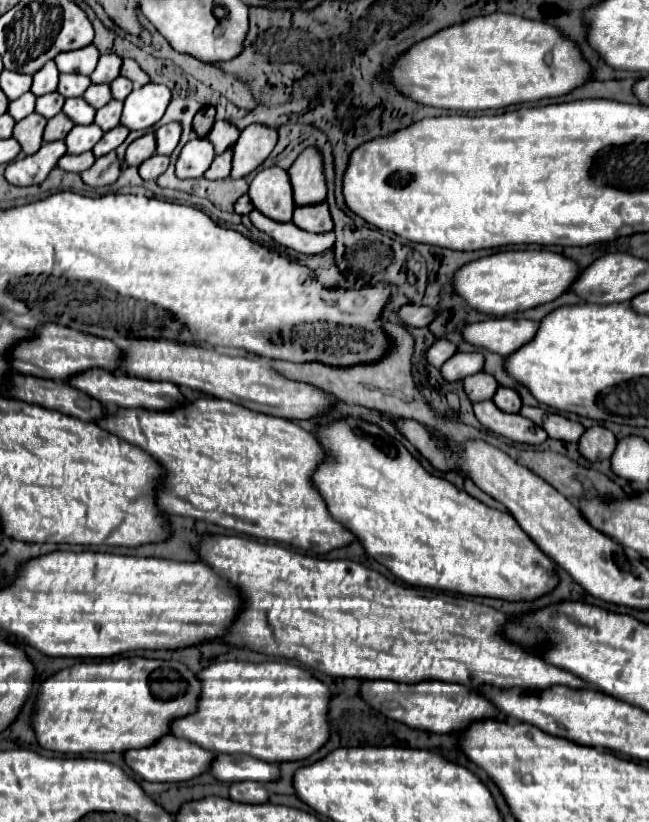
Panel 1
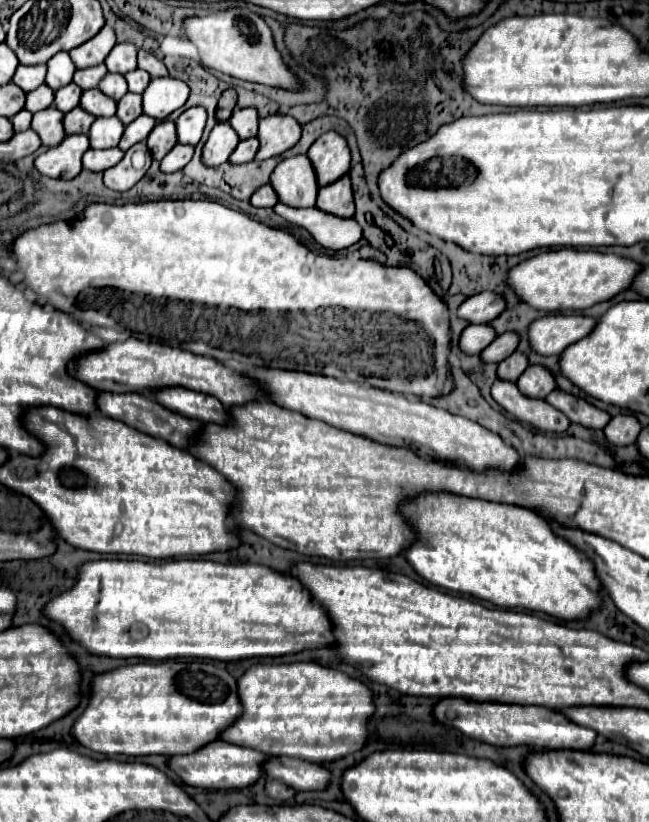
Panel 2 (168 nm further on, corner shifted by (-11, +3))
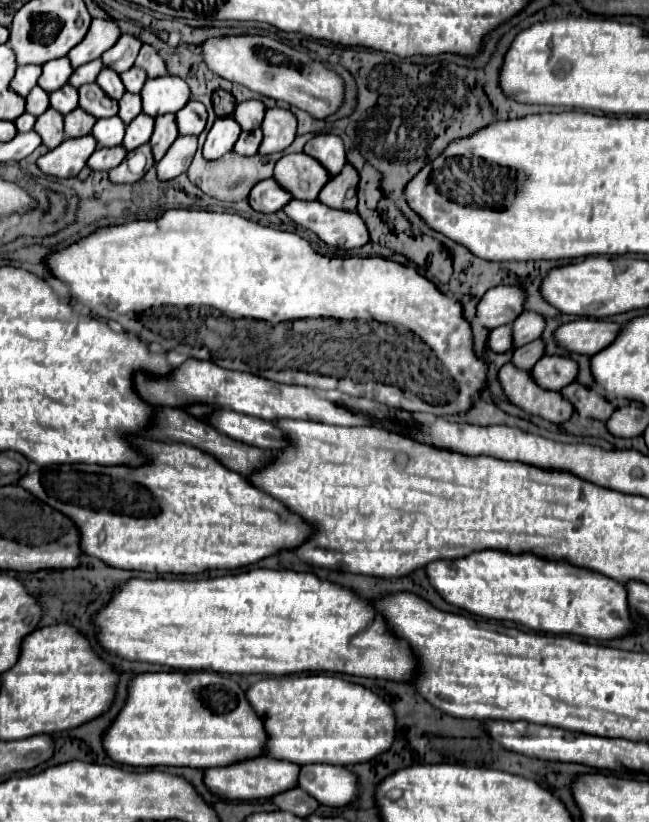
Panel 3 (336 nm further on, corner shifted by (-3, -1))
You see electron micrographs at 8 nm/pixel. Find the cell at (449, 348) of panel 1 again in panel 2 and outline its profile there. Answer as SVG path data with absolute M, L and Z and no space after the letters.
M471 324L471 326L467 326L461 332L461 336L459 336L459 348L465 354L479 354L493 338L495 338L493 328L485 326L485 324L481 324L481 326Z

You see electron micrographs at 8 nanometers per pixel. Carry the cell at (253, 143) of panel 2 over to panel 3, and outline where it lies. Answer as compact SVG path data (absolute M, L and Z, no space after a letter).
M261 128L257 130L251 130L251 132L241 132L237 144L235 144L235 152L241 154L241 156L253 156L257 154L259 146L261 146L261 140L263 140L263 132Z

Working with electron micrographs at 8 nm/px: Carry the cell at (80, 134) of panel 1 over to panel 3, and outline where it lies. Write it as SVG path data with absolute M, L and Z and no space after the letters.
M119 116L97 120L97 124L93 126L93 136L97 138L99 146L117 146L123 142L125 124Z

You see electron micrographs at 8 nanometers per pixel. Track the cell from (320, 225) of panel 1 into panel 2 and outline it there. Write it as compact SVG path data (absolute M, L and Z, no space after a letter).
M349 176L339 178L333 186L319 188L315 206L319 210L323 210L325 214L331 214L337 218L353 218L355 204L353 204L353 192L351 192Z

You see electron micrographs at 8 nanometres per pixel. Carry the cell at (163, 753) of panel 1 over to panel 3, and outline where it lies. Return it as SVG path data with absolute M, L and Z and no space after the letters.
M253 758L245 762L237 762L225 768L209 768L205 770L207 788L227 800L257 800L257 798L273 798L283 790L297 788L299 764L279 762L277 758Z

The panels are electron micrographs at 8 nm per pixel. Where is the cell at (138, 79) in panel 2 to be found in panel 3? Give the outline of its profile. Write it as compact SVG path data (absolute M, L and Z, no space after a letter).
M133 66L133 68L129 68L127 72L121 74L121 80L123 80L127 92L135 92L137 94L137 92L141 92L141 88L143 88L143 84L147 80L147 72L143 68Z

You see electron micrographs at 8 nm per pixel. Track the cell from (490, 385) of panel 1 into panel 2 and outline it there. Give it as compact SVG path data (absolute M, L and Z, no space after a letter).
M513 352L509 358L499 362L497 366L497 378L515 382L523 372L527 370L527 356L521 352Z

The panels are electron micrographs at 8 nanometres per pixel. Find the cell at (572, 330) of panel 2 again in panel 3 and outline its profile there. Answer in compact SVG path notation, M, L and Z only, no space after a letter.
M575 320L563 324L555 338L561 346L577 354L597 354L603 346L611 346L615 342L615 334L621 330L621 324L607 320Z

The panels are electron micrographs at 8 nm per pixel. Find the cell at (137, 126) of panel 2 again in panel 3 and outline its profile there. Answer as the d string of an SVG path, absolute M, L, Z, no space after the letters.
M139 114L139 118L135 118L129 126L127 126L127 132L125 132L125 140L123 140L123 146L127 150L135 150L137 146L149 142L151 134L153 134L153 118L147 116L147 114Z

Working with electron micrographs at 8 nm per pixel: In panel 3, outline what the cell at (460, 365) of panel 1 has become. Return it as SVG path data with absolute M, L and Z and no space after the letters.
M523 312L515 322L513 322L513 342L515 348L529 344L531 340L539 338L545 330L545 318L539 312Z

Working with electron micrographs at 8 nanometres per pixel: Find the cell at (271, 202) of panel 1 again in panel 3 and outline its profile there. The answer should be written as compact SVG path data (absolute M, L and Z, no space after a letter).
M287 154L275 166L273 176L293 198L317 200L321 186L329 182L327 170L307 154Z

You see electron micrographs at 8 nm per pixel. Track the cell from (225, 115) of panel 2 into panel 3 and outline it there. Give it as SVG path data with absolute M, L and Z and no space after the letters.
M221 88L213 94L213 108L215 108L217 116L231 116L235 104L237 104L235 98L229 92L221 90Z

